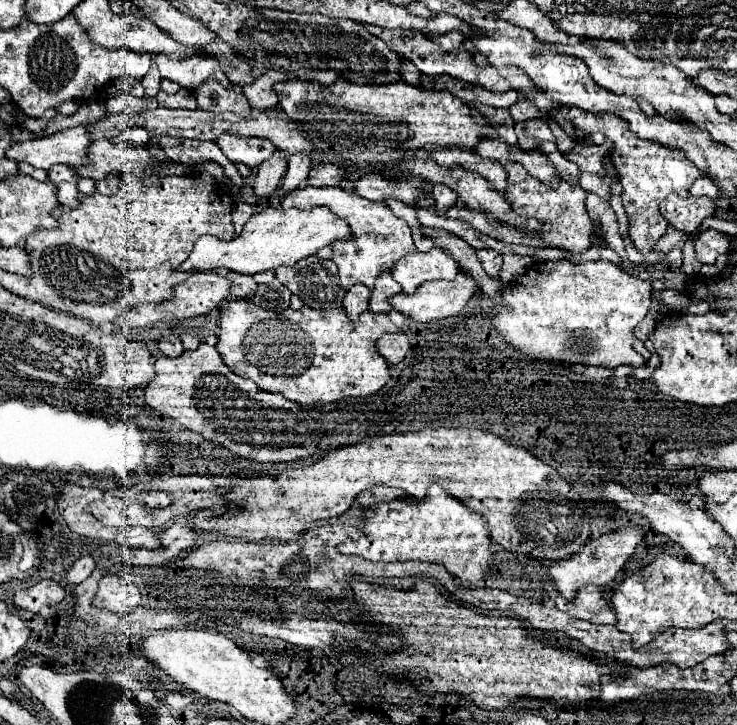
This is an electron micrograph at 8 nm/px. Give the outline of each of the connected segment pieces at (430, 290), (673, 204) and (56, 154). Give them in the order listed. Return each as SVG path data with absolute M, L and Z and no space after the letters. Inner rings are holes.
M460 270L452 282L424 282L416 294L396 294L390 298L390 304L416 322L432 322L456 316L478 290L480 284L472 274Z
M672 194L660 204L660 212L662 212L664 220L686 234L692 234L704 218L712 216L714 208L716 208L714 200L706 198L706 196L680 198L680 196Z
M76 126L48 138L16 142L6 150L6 158L16 162L28 162L36 168L48 170L54 164L66 166L82 166L88 162L86 148L92 144L88 136L88 126Z

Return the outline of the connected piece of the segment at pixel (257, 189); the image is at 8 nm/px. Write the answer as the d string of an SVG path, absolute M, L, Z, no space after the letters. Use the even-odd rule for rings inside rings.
M276 150L272 158L260 164L252 182L256 198L268 198L280 186L282 176L286 174L286 166L288 166L288 154L282 154L282 150Z

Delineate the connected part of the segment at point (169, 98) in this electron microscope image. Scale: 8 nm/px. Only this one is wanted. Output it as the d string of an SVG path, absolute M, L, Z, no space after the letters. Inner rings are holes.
M160 90L156 94L156 102L162 108L182 108L182 110L196 108L196 100L194 100L194 94L190 90L180 90L176 94L166 94L164 90Z

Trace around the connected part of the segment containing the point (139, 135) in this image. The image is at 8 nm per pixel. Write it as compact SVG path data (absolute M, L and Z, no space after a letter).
M128 128L120 132L116 138L112 138L112 144L132 144L132 146L144 146L150 140L150 132L146 128Z

